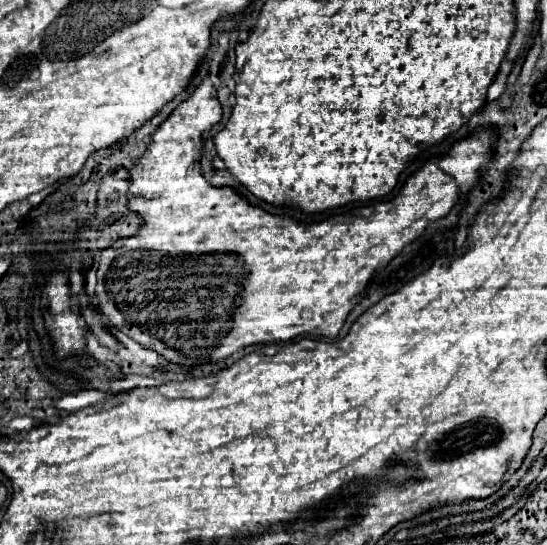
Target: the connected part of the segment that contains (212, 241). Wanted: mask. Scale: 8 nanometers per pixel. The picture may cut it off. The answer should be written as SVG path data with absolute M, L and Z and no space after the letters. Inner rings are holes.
M203 80L201 86L197 86L197 90L185 102L181 102L171 112L171 116L157 128L157 132L151 138L153 142L149 144L149 150L143 154L143 158L131 170L129 208L133 212L141 214L145 224L137 232L137 236L117 240L113 246L103 250L101 262L99 262L99 270L97 270L97 290L95 292L97 292L97 298L99 298L101 310L113 322L113 326L117 326L129 338L139 342L143 348L159 352L171 364L179 364L179 366L187 366L187 368L193 368L193 366L199 366L199 364L205 364L205 362L225 360L235 350L241 350L243 346L251 346L251 344L281 342L281 340L285 342L285 340L293 340L293 338L297 338L301 334L315 334L315 336L335 338L339 334L339 330L343 328L343 324L345 324L347 316L349 316L349 312L353 310L353 306L359 304L359 300L361 300L363 292L367 290L367 284L373 278L373 274L377 272L377 268L387 266L413 240L417 240L421 236L427 236L427 234L445 232L445 230L457 226L459 214L461 214L463 206L467 204L469 192L481 182L481 172L493 160L493 146L497 142L497 136L499 136L495 132L495 128L477 128L477 132L469 134L467 138L457 140L445 156L429 158L415 174L411 174L407 178L407 182L403 184L403 188L399 190L399 194L393 200L375 200L370 204L361 206L361 208L352 210L351 213L346 215L331 216L331 218L319 220L319 222L301 222L301 220L295 220L291 216L279 216L279 214L265 212L259 206L251 206L241 194L237 194L229 186L219 186L217 188L217 186L211 186L203 178L201 164L199 164L199 158L201 158L201 152L203 152L203 134L209 132L215 124L219 124L221 116L223 116L223 108L221 108L221 104L217 100L217 94L215 94L215 88L213 88L211 80Z

